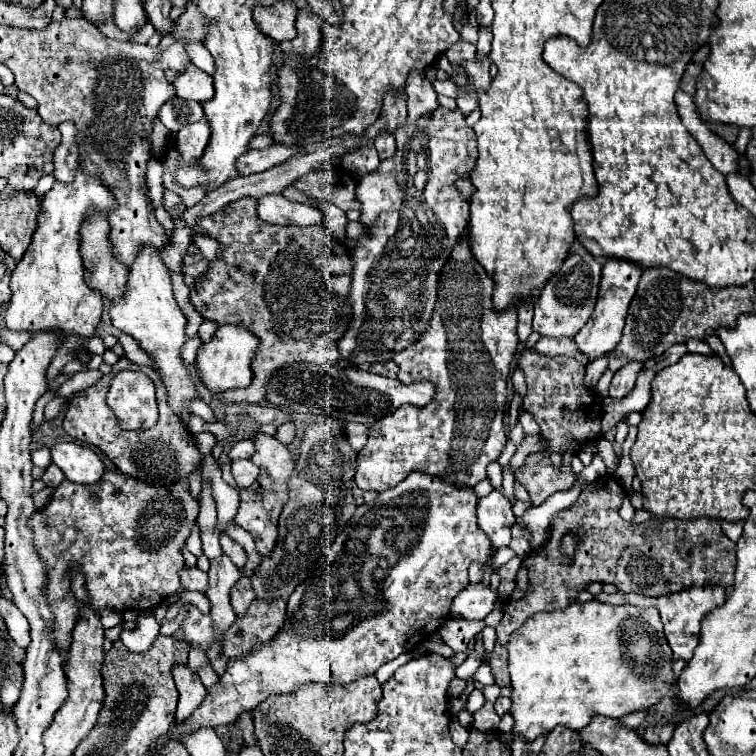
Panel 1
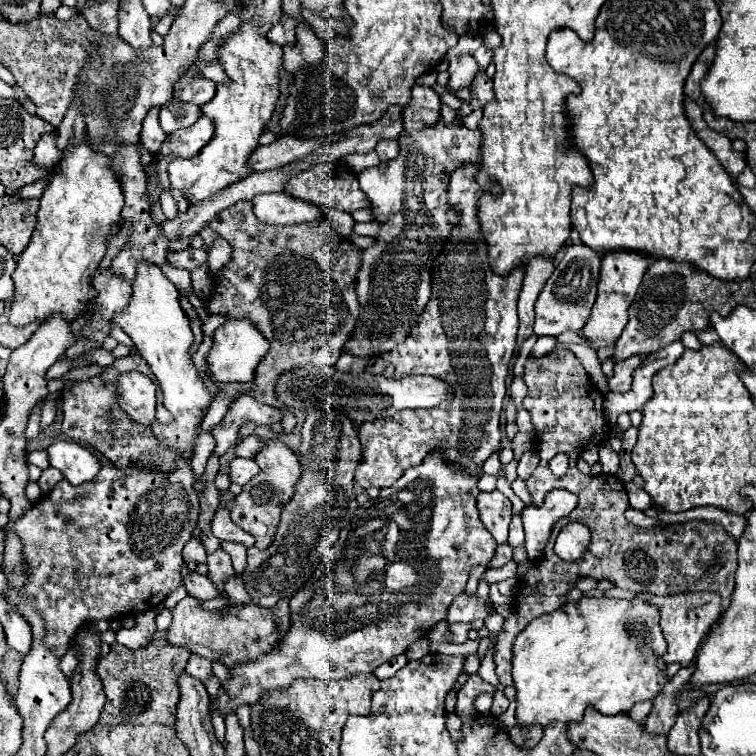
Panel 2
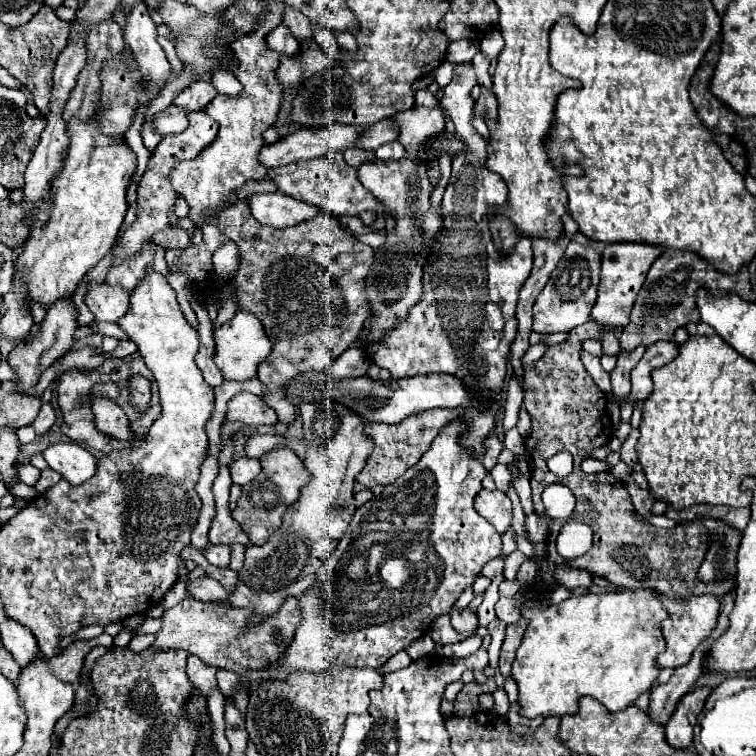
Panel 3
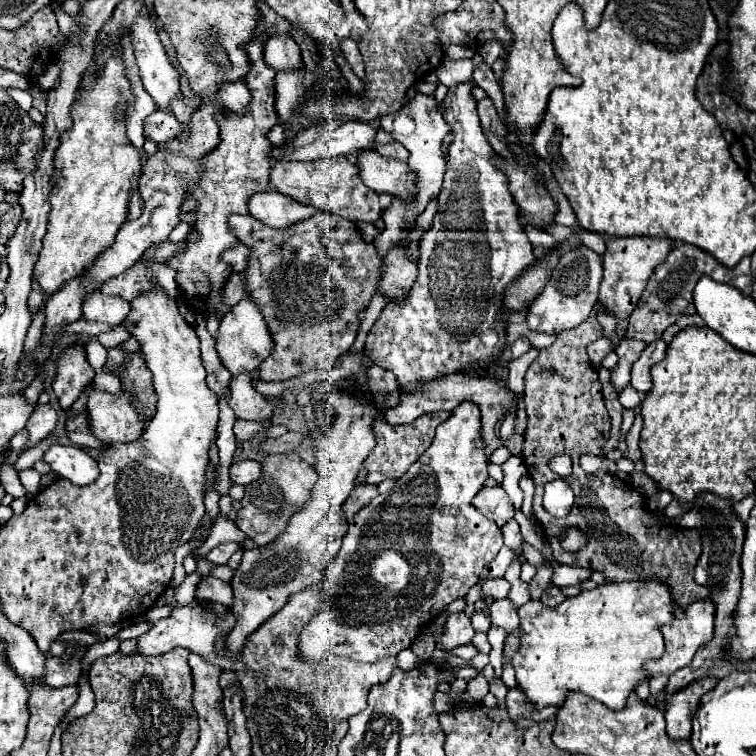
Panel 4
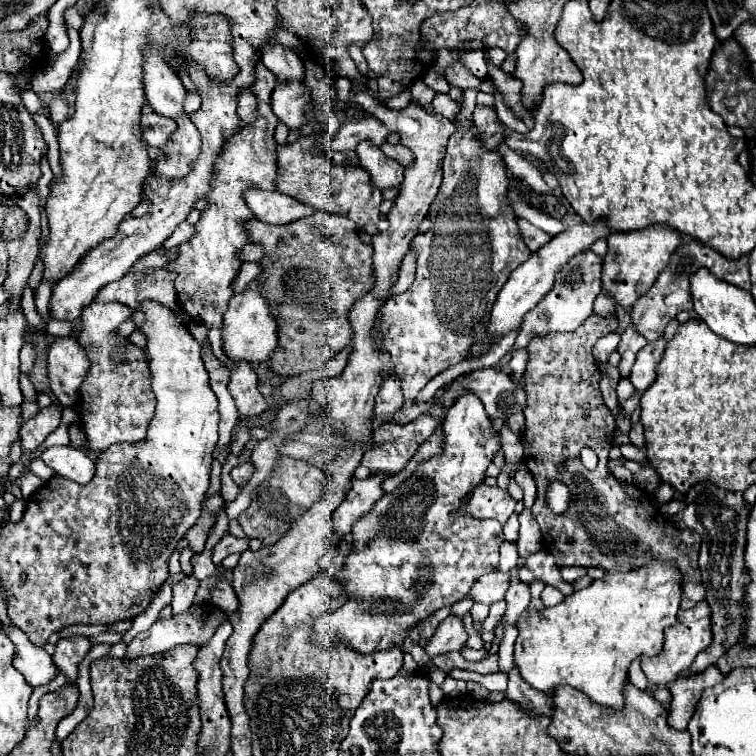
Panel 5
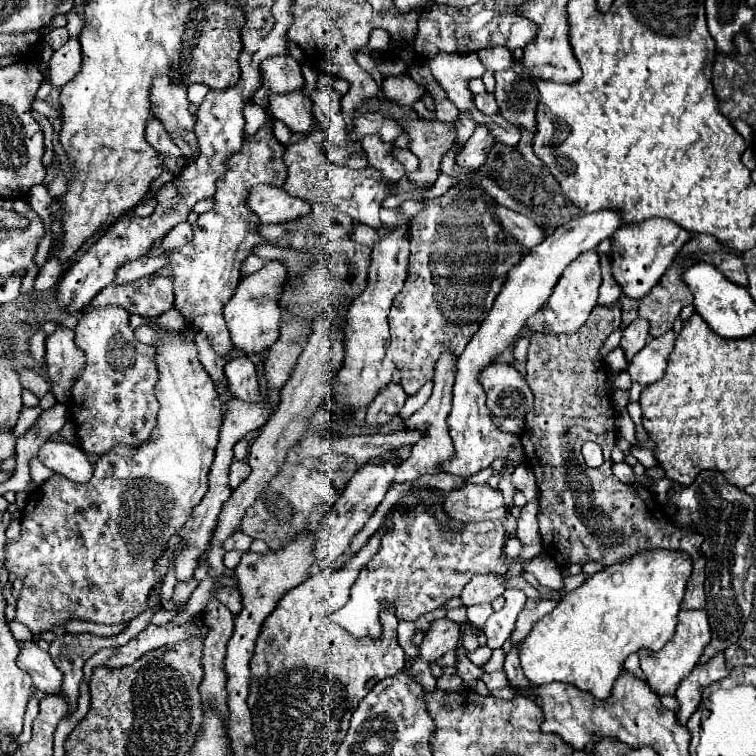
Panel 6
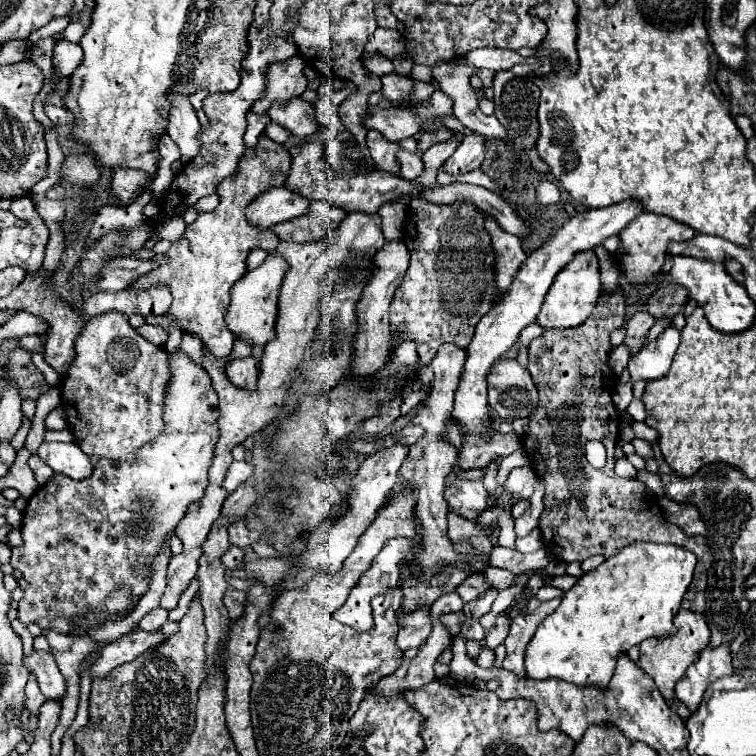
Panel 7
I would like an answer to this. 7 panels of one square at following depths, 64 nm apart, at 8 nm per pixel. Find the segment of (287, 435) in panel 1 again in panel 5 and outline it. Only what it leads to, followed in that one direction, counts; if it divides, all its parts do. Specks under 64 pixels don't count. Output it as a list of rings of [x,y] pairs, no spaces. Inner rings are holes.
[[[316,210],[312,216],[284,226],[270,226],[256,218],[242,222],[242,226],[248,232],[248,238],[262,246],[266,252],[264,260],[260,260],[262,272],[258,274],[258,280],[262,296],[268,300],[270,316],[278,324],[278,346],[270,356],[270,370],[280,378],[288,378],[300,372],[324,368],[342,348],[350,344],[354,332],[348,320],[348,312],[356,300],[372,290],[376,282],[372,266],[372,244],[362,242],[360,230],[354,222],[324,210]]]

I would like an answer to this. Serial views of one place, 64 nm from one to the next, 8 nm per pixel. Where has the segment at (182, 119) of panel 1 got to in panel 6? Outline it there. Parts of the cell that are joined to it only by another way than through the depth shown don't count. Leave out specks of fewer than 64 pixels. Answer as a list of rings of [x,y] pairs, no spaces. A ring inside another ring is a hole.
[[[150,118],[150,122],[146,122],[146,142],[150,142],[150,146],[154,146],[154,150],[158,150],[160,154],[182,156],[182,150],[174,144],[158,118]]]

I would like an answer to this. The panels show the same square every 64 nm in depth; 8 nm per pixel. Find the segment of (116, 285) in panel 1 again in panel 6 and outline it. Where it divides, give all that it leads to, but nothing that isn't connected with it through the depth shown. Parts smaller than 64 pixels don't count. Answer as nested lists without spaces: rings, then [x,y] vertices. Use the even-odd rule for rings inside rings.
[[[102,306],[102,308],[86,308],[84,316],[76,326],[76,346],[86,354],[86,368],[76,380],[72,388],[72,398],[68,402],[70,418],[76,426],[76,436],[80,446],[88,454],[104,454],[116,444],[140,446],[150,438],[150,430],[156,426],[158,400],[154,394],[154,386],[158,382],[158,370],[154,366],[154,348],[140,344],[134,338],[134,332],[128,326],[130,312],[120,306]]]

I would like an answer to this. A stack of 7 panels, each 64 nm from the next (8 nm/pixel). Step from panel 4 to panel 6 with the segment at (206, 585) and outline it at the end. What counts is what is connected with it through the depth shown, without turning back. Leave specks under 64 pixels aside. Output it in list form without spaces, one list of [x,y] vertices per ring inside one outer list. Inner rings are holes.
[[[222,586],[218,592],[216,592],[216,598],[218,602],[222,602],[234,616],[242,610],[242,596],[236,588],[232,586]]]

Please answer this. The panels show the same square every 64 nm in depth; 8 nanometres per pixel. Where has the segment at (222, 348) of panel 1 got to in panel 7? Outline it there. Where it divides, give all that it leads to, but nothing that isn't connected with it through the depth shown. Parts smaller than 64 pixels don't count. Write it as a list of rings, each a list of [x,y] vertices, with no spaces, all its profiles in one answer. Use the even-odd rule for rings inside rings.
[[[270,254],[264,264],[252,272],[246,272],[244,278],[234,284],[230,306],[226,308],[226,326],[232,334],[244,340],[250,346],[266,346],[274,336],[274,326],[278,318],[278,296],[284,282],[284,272],[288,270],[288,262],[282,256]]]

